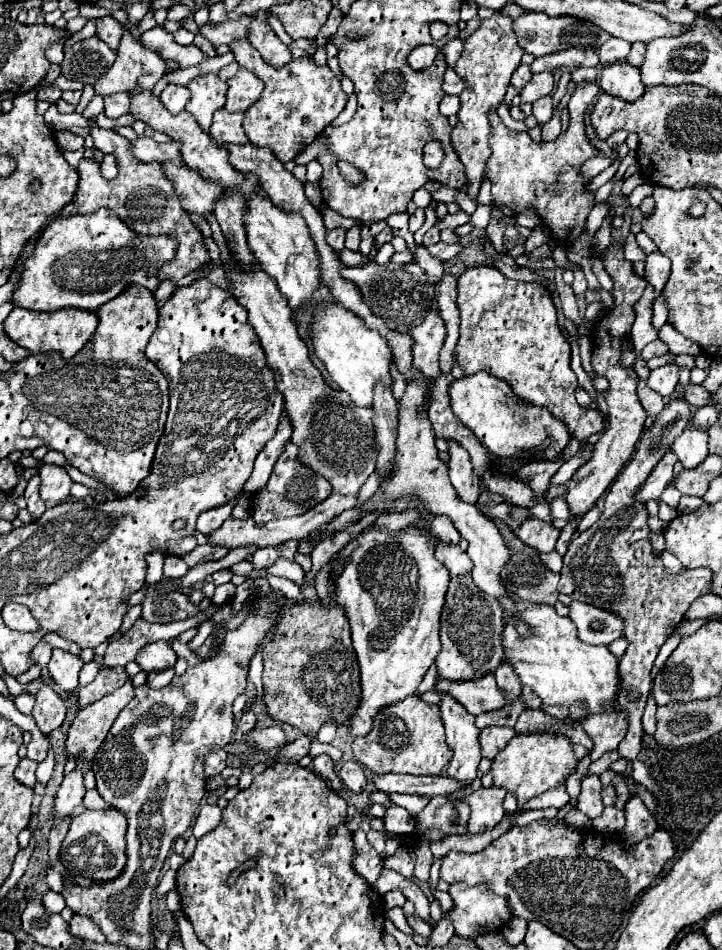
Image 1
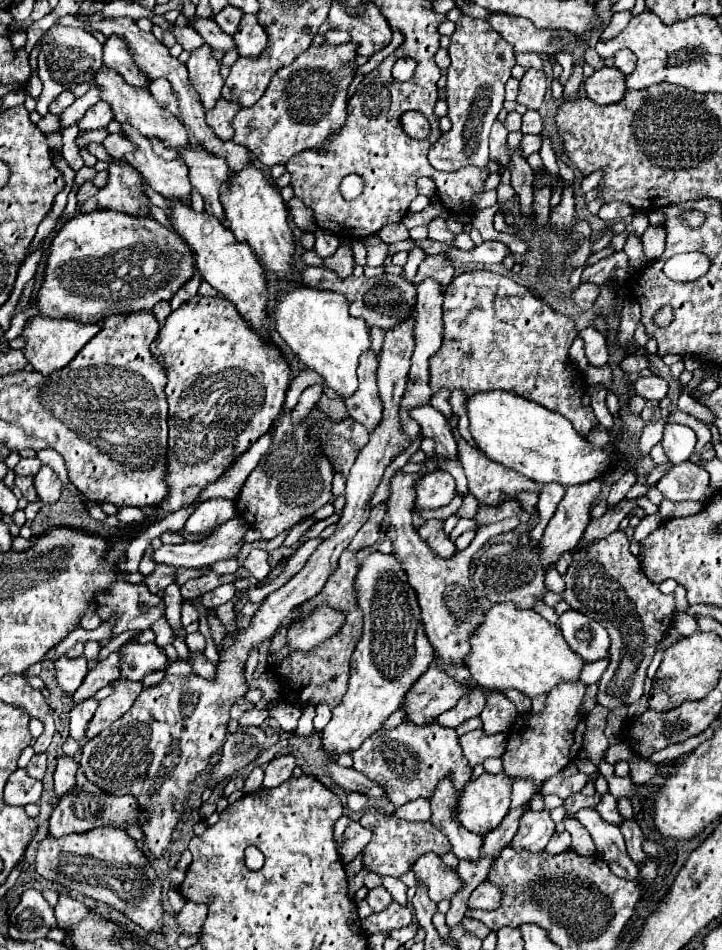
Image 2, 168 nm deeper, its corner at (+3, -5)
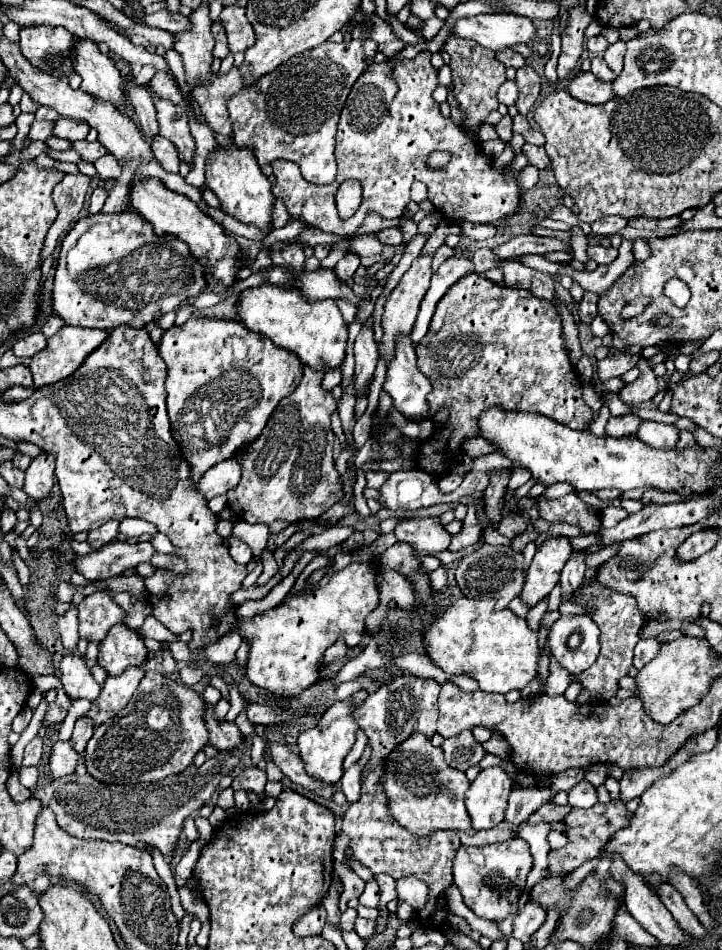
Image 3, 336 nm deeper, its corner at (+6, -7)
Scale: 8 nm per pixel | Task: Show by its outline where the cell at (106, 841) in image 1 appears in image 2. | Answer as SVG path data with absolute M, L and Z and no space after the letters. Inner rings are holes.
M98 827L86 833L66 835L62 839L46 837L38 847L36 871L42 877L58 881L76 893L88 895L118 911L124 911L148 933L160 931L162 927L162 885L142 849L120 827Z

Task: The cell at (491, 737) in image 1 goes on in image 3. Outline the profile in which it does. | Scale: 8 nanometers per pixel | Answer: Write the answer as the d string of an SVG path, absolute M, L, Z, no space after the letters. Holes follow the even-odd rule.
M461 731L455 737L449 737L441 745L445 763L457 771L467 771L485 757L485 749L475 741L471 731Z

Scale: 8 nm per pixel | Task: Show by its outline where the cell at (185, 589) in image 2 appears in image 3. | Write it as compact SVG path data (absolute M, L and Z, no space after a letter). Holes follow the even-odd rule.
M235 521L235 527L233 527L233 535L241 537L253 551L254 558L246 565L248 573L252 572L256 565L257 560L261 559L261 551L265 549L267 545L267 539L269 539L269 527L263 525L263 523L257 523L257 525L251 525L247 521Z

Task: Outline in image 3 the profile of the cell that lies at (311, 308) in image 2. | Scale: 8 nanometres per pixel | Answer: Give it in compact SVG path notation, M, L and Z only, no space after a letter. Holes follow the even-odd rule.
M271 283L247 289L237 299L237 317L247 329L259 335L267 335L277 347L293 351L299 359L313 369L335 369L345 359L347 325L333 299L307 303L299 291L287 291Z

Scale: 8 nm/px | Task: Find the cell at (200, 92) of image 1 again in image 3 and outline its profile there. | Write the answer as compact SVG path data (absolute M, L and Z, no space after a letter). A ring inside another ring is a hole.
M201 3L191 15L191 27L187 31L181 31L175 35L175 51L183 59L183 67L187 73L189 87L207 83L211 73L211 61L213 61L213 35L211 35L211 17L209 17L209 3Z

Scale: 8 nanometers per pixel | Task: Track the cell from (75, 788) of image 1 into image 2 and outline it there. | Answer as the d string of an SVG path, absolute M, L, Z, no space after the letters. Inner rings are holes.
M72 757L58 759L56 771L54 771L54 791L58 797L64 797L76 785L76 769L78 769L76 759Z

